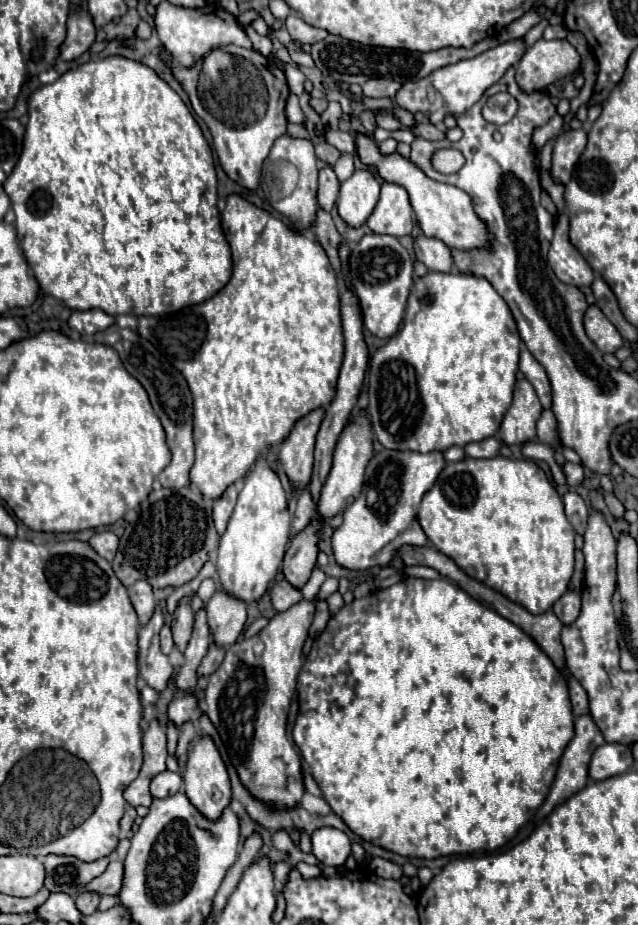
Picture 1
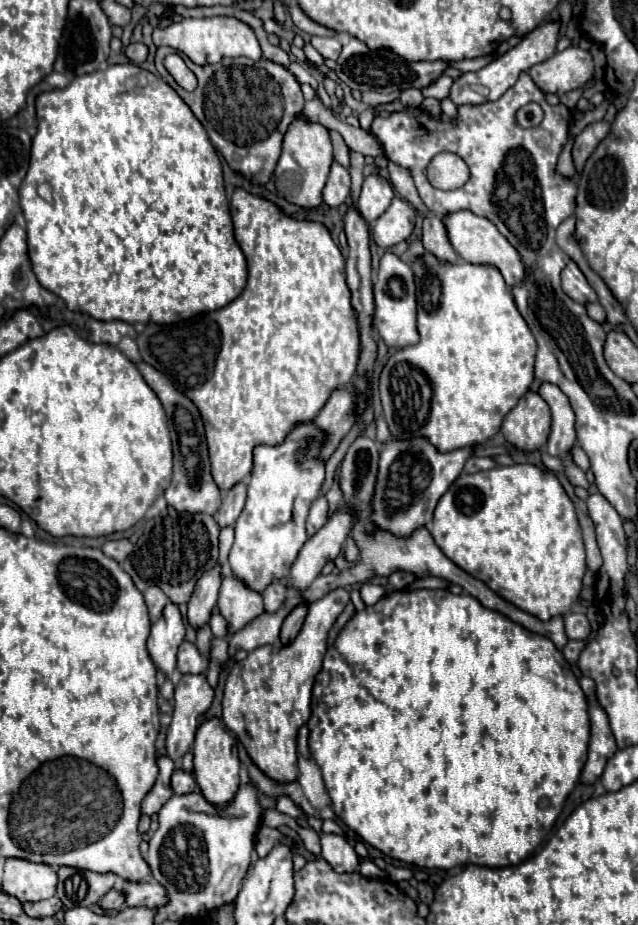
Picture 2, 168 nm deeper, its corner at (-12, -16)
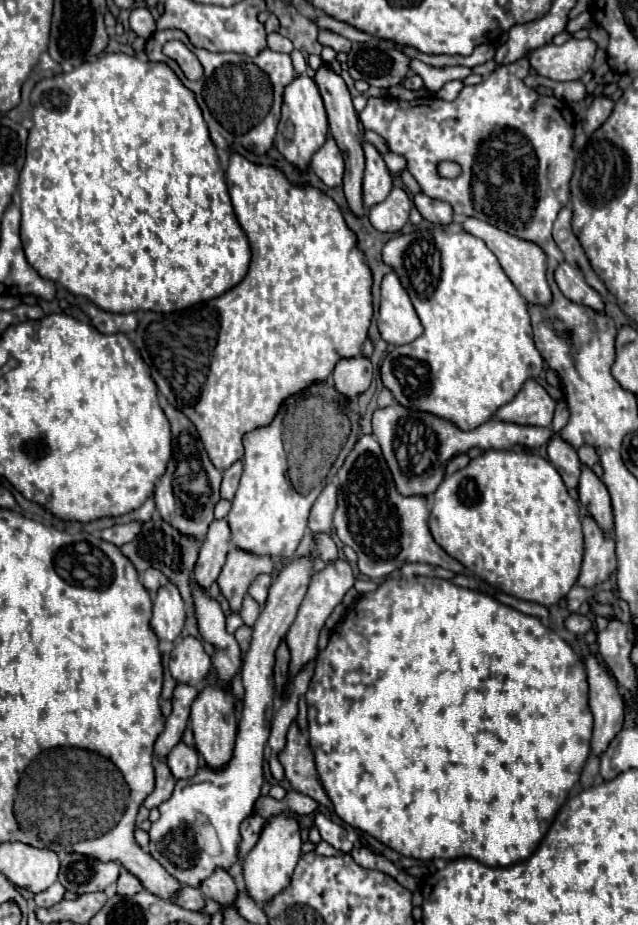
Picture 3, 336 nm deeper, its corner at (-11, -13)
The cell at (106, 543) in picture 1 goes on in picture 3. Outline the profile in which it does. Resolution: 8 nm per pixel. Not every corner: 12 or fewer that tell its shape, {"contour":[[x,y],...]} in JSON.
{"contour":[[138,521],[102,531],[102,539],[122,547],[140,531]]}

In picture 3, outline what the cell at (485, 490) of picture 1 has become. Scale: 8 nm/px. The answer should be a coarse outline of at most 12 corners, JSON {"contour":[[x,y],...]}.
{"contour":[[486,449],[434,493],[430,533],[544,607],[574,587],[578,503],[532,451]]}

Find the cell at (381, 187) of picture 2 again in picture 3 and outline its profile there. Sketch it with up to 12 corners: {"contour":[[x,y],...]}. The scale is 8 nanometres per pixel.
{"contour":[[366,139],[362,199],[372,207],[392,191],[382,153]]}

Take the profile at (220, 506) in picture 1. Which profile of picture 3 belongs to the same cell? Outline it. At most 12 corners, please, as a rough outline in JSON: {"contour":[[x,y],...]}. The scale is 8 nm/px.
{"contour":[[242,461],[224,469],[222,497],[232,501],[240,477]]}

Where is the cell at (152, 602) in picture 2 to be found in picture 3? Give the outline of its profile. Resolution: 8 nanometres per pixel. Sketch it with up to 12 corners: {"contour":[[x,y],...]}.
{"contour":[[146,569],[142,583],[150,595],[168,583],[158,569]]}

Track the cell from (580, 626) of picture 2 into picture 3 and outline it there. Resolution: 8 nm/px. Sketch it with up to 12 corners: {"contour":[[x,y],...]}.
{"contour":[[572,613],[566,619],[566,629],[576,635],[586,635],[594,629],[590,615]]}

